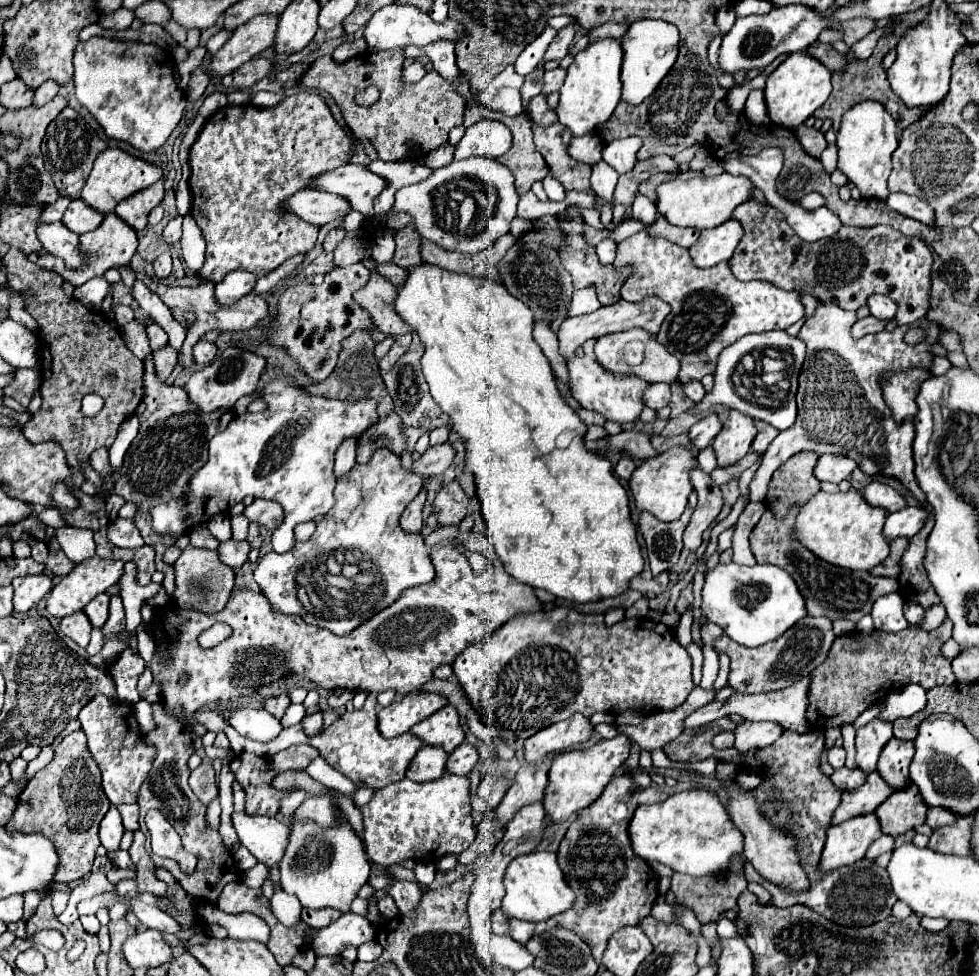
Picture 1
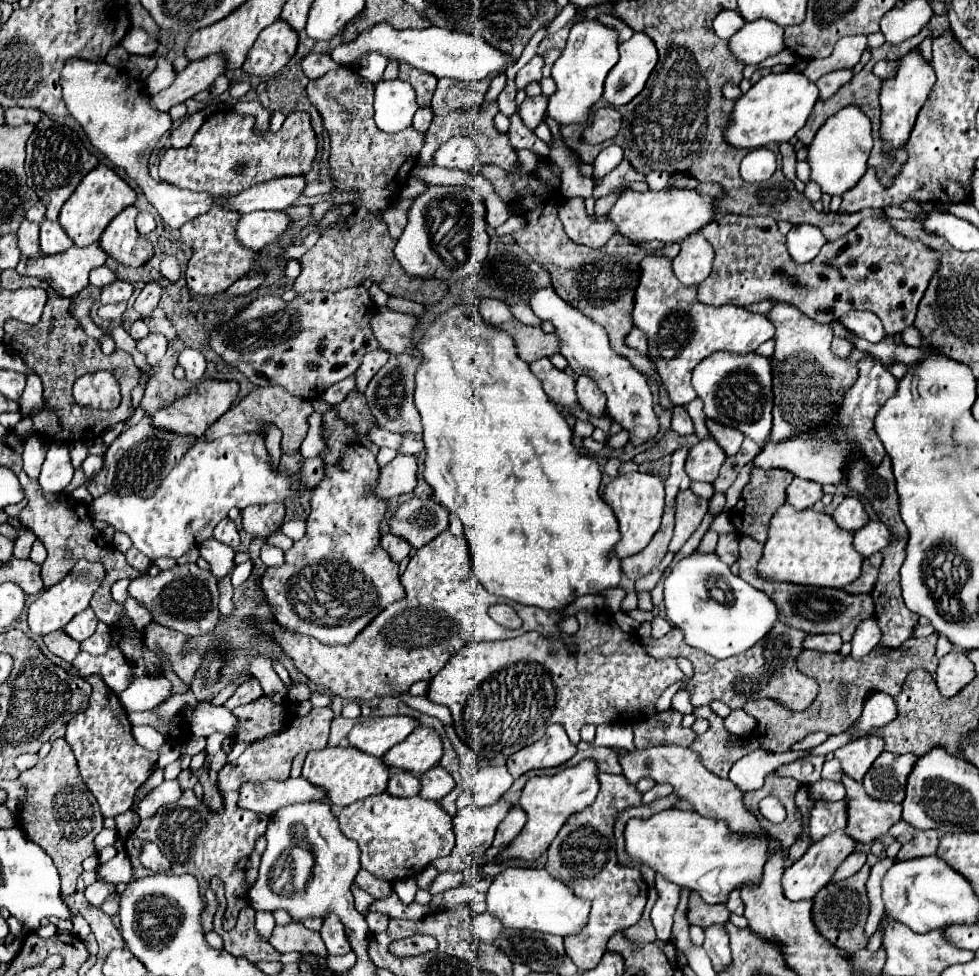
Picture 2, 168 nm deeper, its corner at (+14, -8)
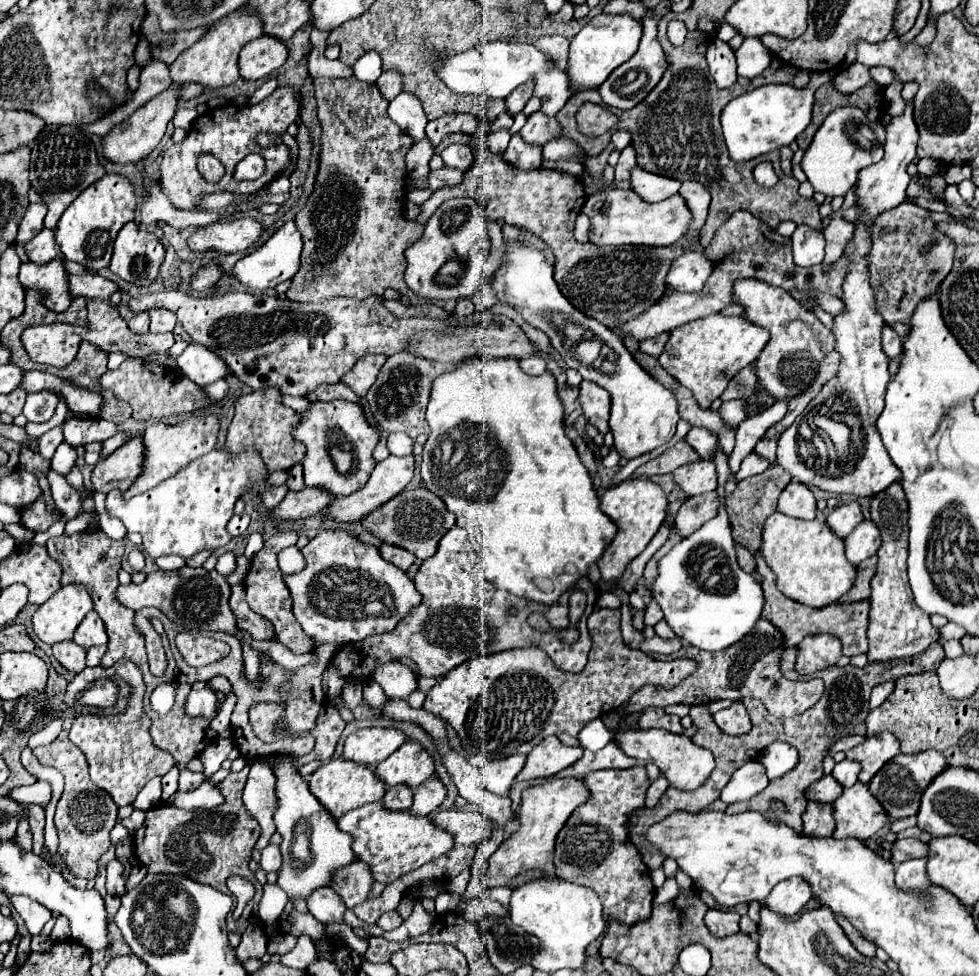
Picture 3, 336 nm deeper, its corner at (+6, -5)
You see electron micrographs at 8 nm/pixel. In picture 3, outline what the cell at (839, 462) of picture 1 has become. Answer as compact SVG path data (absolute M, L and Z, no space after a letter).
M791 482L779 496L779 506L777 510L787 514L787 516L795 516L795 518L803 518L803 520L813 520L815 518L815 496L811 492L811 488L807 484L801 482Z

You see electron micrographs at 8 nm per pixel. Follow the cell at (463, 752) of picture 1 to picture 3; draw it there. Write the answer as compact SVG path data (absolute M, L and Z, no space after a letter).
M431 776L429 780L425 780L425 784L415 788L411 810L417 816L429 814L429 812L433 812L433 810L437 810L441 806L445 796L447 796L445 784L437 776Z

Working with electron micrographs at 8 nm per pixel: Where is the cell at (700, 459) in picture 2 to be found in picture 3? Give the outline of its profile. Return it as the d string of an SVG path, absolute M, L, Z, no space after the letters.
M697 460L683 464L673 474L685 496L699 496L717 488L717 470L713 460Z

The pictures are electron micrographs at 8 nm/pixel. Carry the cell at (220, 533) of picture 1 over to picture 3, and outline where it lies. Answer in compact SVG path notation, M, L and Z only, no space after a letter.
M223 552L223 554L217 558L217 566L215 566L215 570L217 570L219 574L223 574L223 576L229 576L229 574L237 568L235 560L237 560L235 552Z

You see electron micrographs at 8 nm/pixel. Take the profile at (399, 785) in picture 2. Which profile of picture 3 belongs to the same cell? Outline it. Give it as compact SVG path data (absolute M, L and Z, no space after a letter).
M397 784L393 788L387 788L387 794L381 800L385 808L389 810L409 810L413 804L413 790L405 788L405 784Z

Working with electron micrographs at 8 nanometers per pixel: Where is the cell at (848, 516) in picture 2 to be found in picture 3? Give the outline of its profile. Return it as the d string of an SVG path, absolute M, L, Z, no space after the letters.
M847 502L839 508L835 508L829 516L827 516L827 524L829 528L839 536L839 538L847 538L847 534L853 532L853 528L857 528L857 524L863 522L863 514L861 514L861 506L859 502Z

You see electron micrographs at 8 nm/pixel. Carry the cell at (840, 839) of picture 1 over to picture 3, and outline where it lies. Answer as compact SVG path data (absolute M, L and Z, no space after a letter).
M789 878L771 890L771 894L765 898L765 904L783 916L793 916L809 902L809 898L809 884L805 884L801 878Z

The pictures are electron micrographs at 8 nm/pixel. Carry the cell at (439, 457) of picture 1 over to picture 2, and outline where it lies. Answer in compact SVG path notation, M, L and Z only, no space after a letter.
M397 455L393 461L381 467L381 473L373 491L381 499L411 493L417 485L415 473L417 473L417 459L411 455Z

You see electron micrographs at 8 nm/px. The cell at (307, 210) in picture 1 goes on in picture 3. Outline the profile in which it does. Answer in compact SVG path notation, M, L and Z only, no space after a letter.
M239 216L225 222L215 222L203 226L197 234L189 238L189 246L195 252L215 250L221 254L245 252L253 244L257 244L259 236L263 234L263 224L251 216Z

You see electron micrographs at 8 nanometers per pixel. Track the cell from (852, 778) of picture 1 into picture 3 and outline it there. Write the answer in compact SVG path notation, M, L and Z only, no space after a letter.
M823 776L821 780L813 782L807 788L807 800L815 800L815 802L829 802L833 804L833 800L837 800L837 796L841 796L843 786L833 778L833 776Z

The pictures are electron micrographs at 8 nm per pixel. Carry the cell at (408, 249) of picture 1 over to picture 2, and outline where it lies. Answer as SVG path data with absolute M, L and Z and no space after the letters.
M341 65L335 71L329 71L327 75L313 79L307 83L307 95L311 99L311 103L317 107L317 111L323 117L323 127L329 133L331 139L331 155L329 155L329 173L331 173L331 181L335 183L335 191L357 191L359 197L351 203L354 211L348 215L339 215L339 219L331 225L331 227L321 227L321 219L325 217L325 213L329 209L339 207L339 203L333 201L321 201L317 205L313 205L311 209L311 221L309 225L293 237L293 245L303 245L303 239L311 233L311 231L319 231L319 239L317 243L299 259L301 265L301 275L295 279L293 283L293 291L295 295L303 295L305 291L341 291L347 287L357 287L361 285L365 279L377 283L387 295L393 297L401 297L401 299L409 299L421 305L437 305L449 291L447 283L437 283L435 279L413 279L407 277L403 273L401 263L397 263L395 255L393 255L393 247L395 247L395 239L389 235L387 225L383 219L383 211L387 207L391 207L393 199L399 197L401 187L405 185L405 181L409 179L413 167L417 165L417 155L419 149L423 147L423 133L417 133L413 127L407 127L401 133L385 133L381 129L377 129L377 125L373 123L373 83L359 77L353 69L349 69L347 65Z

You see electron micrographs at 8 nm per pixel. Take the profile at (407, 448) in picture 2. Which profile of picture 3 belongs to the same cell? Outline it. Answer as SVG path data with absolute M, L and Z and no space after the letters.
M393 432L387 438L387 448L395 456L409 456L413 454L413 440L411 436L405 436L403 432Z

